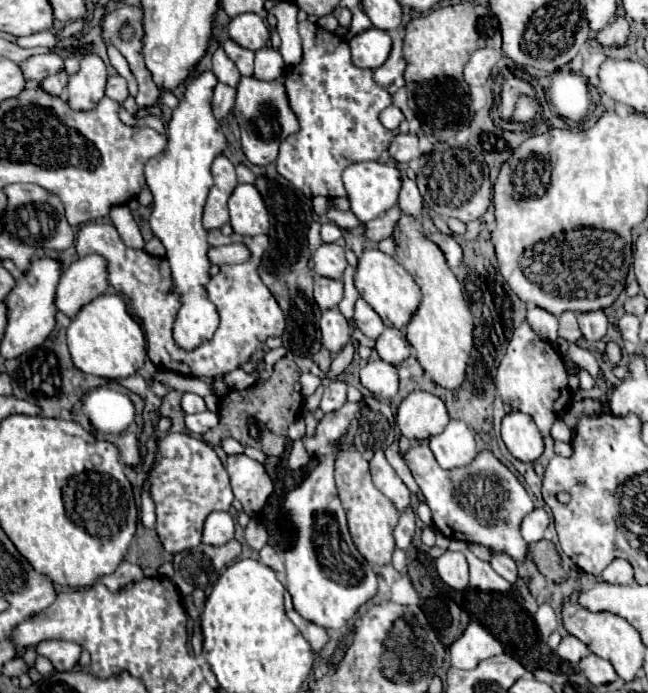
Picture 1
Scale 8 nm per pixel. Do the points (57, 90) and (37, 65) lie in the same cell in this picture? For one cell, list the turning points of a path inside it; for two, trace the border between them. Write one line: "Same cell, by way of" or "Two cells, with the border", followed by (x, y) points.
Two cells, with the border (39, 85), (43, 80), (46, 80), (49, 76), (54, 76), (55, 74), (58, 74), (59, 72), (65, 70)

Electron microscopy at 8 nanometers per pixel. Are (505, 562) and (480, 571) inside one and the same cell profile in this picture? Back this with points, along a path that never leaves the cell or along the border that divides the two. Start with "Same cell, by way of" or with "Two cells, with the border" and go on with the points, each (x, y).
Two cells, with the border (490, 562), (493, 570), (512, 585)

